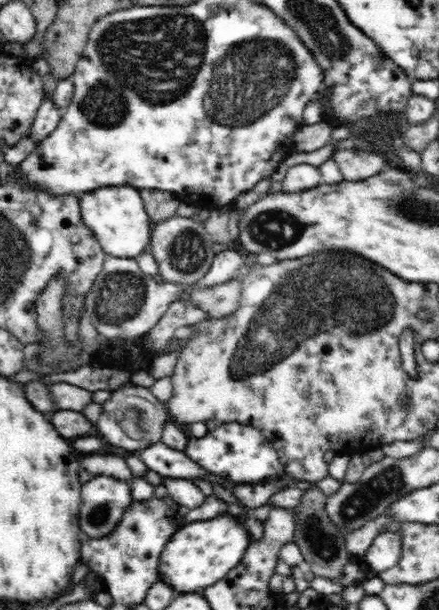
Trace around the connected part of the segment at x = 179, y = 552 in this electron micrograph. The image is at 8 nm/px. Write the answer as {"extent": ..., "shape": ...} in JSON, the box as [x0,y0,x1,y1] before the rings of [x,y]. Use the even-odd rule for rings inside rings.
{"extent":[159,514,252,594],"shape":[[[230,514],[182,526],[162,553],[159,579],[171,585],[177,594],[202,591],[225,578],[242,563],[252,540],[252,536],[240,524],[239,518]]]}

